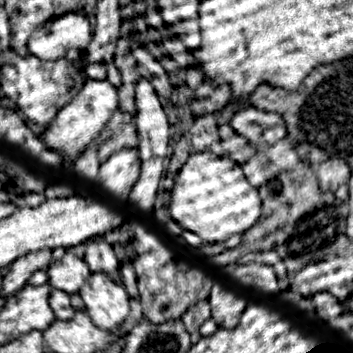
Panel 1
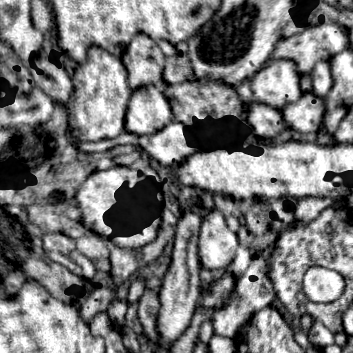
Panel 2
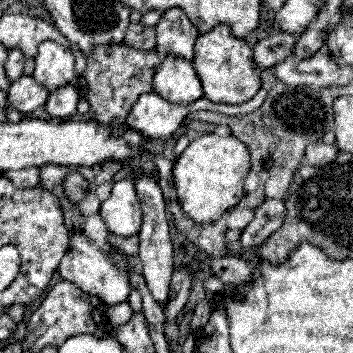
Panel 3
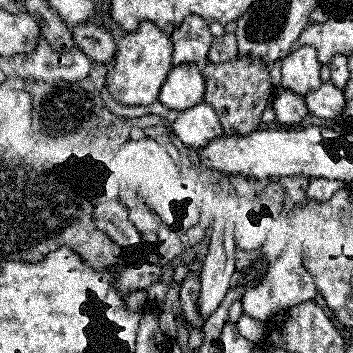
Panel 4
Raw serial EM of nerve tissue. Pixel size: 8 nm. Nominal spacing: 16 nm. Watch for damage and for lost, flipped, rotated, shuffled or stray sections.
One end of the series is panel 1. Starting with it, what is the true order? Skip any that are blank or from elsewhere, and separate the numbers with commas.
1, 3, 4, 2

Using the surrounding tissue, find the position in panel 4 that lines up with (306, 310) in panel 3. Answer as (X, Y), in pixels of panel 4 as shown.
(65, 310)

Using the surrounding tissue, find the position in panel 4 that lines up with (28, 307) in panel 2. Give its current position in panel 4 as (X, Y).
(50, 273)

